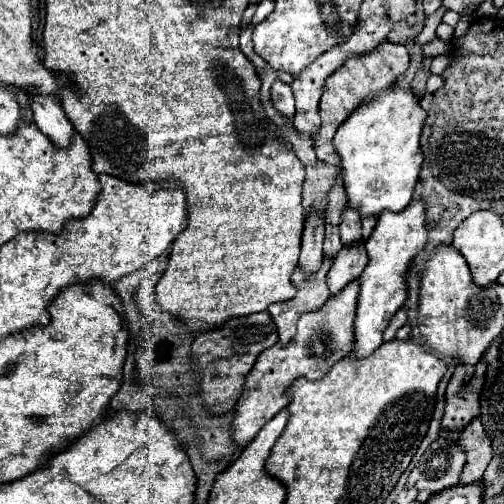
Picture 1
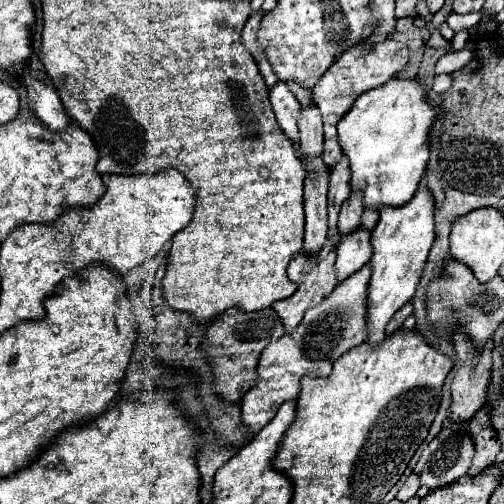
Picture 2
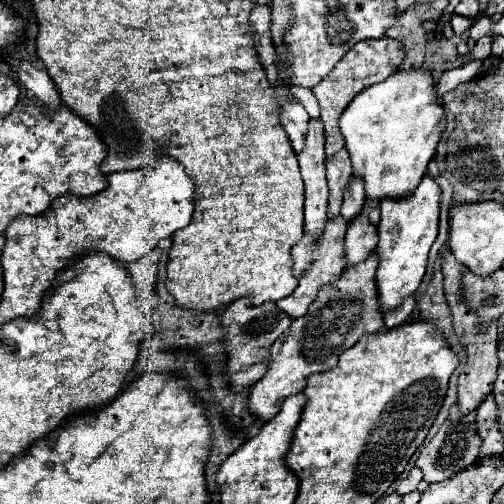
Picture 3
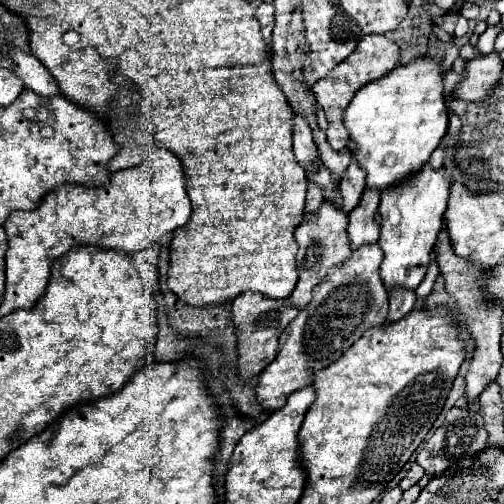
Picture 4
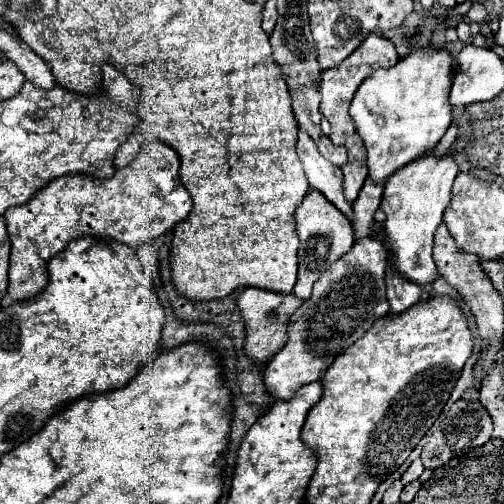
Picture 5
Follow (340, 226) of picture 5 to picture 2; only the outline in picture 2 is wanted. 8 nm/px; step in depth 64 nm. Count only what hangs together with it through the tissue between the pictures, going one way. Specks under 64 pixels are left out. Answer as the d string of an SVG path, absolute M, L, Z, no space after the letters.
M326 242L326 244L322 246L320 254L318 254L314 260L312 260L312 258L308 260L308 258L304 256L304 252L300 250L300 254L290 262L290 266L288 266L288 278L298 284L298 290L296 290L296 294L294 294L292 298L286 298L286 300L280 300L280 302L272 304L274 312L280 316L280 320L282 320L282 324L284 324L284 332L294 332L294 328L300 324L304 312L306 312L308 308L320 304L320 302L336 288L336 274L334 274L336 250L334 250L334 248L336 248L336 246L334 246L332 242Z

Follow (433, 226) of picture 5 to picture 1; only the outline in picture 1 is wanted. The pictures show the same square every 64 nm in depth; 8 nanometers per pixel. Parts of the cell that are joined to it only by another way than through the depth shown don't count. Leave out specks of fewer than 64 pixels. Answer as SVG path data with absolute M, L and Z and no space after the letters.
M414 200L402 212L384 212L378 218L378 224L372 236L366 240L366 254L368 266L360 276L360 294L354 318L354 348L348 358L366 358L382 344L382 332L388 326L394 312L406 300L406 282L404 274L410 260L424 248L426 244L426 216L424 216L424 202Z

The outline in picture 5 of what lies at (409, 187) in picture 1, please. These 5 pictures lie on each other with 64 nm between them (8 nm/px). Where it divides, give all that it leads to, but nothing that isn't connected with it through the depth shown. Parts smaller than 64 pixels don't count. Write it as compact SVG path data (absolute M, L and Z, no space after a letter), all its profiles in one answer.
M414 48L396 66L378 70L360 84L350 104L350 116L366 146L370 180L386 182L388 176L436 148L452 124L452 106L448 102L452 76L454 60L446 50Z

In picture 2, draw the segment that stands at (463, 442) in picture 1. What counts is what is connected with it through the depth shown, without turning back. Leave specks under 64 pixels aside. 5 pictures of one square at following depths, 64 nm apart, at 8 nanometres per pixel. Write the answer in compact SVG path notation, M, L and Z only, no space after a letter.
M482 408L476 412L476 416L470 420L468 432L470 432L474 448L476 448L474 460L468 468L468 476L478 476L492 464L492 460L500 452L500 442L496 438L496 432L490 426L488 408Z

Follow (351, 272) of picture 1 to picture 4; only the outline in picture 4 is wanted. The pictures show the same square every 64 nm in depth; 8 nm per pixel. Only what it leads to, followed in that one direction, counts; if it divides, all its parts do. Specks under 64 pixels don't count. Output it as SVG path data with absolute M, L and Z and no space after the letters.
M366 188L356 210L352 210L348 214L348 218L350 218L348 240L350 240L350 248L354 252L364 244L376 244L378 234L380 234L380 226L374 222L378 204L380 204L380 192Z

